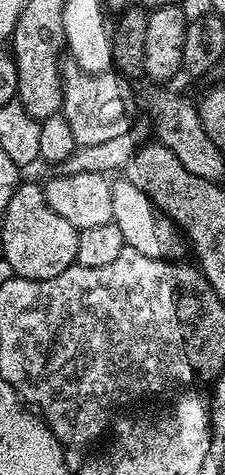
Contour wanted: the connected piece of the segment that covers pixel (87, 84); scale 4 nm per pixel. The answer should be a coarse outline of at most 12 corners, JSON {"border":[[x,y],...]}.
{"border":[[63,61],[62,115],[79,147],[136,123],[133,81]]}

